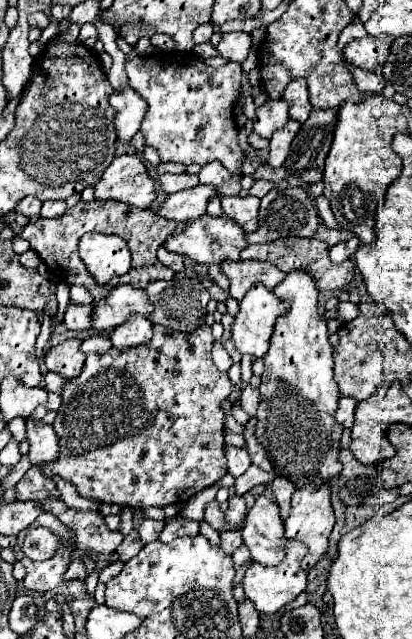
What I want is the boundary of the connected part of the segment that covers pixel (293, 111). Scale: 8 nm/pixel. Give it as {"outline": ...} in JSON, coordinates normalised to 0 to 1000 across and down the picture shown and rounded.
{"outline":[[[740,124],[706,127],[687,146],[687,158],[701,164],[701,183],[711,189],[726,189],[726,192],[745,189],[755,177],[755,161],[750,161],[750,142],[745,142]]]}

